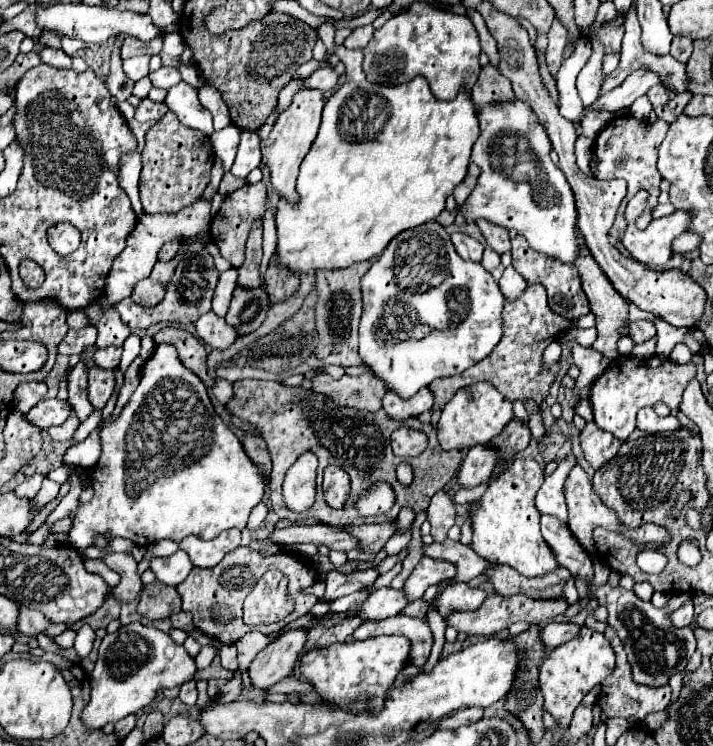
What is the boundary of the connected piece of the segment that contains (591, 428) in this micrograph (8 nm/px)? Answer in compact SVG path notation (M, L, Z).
M586 423L580 433L580 447L592 469L604 467L618 453L620 445L622 443L612 433L598 429L594 423Z

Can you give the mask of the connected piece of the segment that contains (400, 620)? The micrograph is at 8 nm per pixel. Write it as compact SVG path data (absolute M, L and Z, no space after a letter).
M394 615L386 621L364 621L352 637L356 641L362 641L378 635L404 635L406 639L410 639L410 663L416 667L426 665L434 639L424 619Z

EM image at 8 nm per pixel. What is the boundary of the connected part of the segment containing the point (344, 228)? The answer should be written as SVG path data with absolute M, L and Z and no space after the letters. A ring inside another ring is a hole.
M338 47L338 49L336 49L336 55L338 55L338 57L340 57L340 61L342 61L342 63L344 63L344 67L346 67L346 81L344 81L344 85L342 85L342 87L340 87L340 89L338 89L338 91L336 91L336 93L334 93L334 95L332 95L332 97L330 97L330 99L328 99L328 101L326 101L326 105L324 105L324 113L322 113L322 125L320 125L320 131L318 131L318 137L316 137L316 141L314 141L314 143L312 143L312 149L310 149L310 153L308 153L308 155L306 155L306 157L304 157L304 161L302 161L302 167L300 167L300 175L298 175L298 185L296 185L296 191L298 191L298 195L300 195L300 199L298 199L298 201L288 201L288 199L286 199L286 197L280 197L280 201L278 201L278 205L276 205L276 229L278 229L278 243L276 243L276 253L274 253L274 255L276 255L276 263L278 263L278 267L280 267L280 269L288 269L288 271L292 271L292 273L294 273L294 275L300 275L300 273L310 273L310 271L318 271L318 269L344 269L344 267L350 267L350 265L352 265L352 263L360 263L360 261L368 261L368 259L372 259L372 257L376 257L376 255L380 255L380 253L382 253L382 251L384 251L384 249L386 249L386 245L388 245L388 243L390 243L390 241L392 241L392 239L394 239L394 237L396 237L396 235L398 235L398 233L402 233L402 231L406 231L406 229L414 229L414 227L418 227L418 225L422 225L422 223L428 223L428 221L434 221L434 219L436 219L436 217L438 217L438 215L440 215L440 213L442 213L442 211L444 211L444 203L446 203L446 197L448 197L448 195L452 195L452 191L454 191L454 187L456 187L456 185L458 185L458 183L460 183L460 181L462 181L462 179L464 179L464 177L466 177L466 173L468 173L468 161L470 161L470 151L472 151L472 145L474 145L474 141L476 141L476 139L478 139L478 129L480 129L480 127L478 127L478 119L476 119L476 107L474 107L474 103L472 103L472 99L470 99L470 97L468 97L468 95L466 95L466 93L464 93L464 91L460 91L460 95L458 95L458 97L456 97L456 99L454 99L454 101L436 101L436 97L432 97L432 93L430 93L430 87L428 87L428 85L426 85L426 79L424 79L424 77L416 77L416 79L414 79L414 81L408 81L408 83L406 83L406 85L398 85L398 87L380 87L380 85L374 85L374 83L368 83L368 81L366 81L366 75L364 75L364 71L362 71L362 49L358 49L358 51L350 51L350 49L344 49L344 47ZM348 105L354 105L354 123L352 123L352 119L350 119L350 117L348 117L348 113L350 113L350 111L348 111ZM346 119L350 119L350 123L344 123L344 121L346 121ZM342 123L344 123L344 131L352 131L352 129L354 129L354 131L352 131L352 133L366 133L366 141L346 141L346 139L344 139L344 137L342 137Z

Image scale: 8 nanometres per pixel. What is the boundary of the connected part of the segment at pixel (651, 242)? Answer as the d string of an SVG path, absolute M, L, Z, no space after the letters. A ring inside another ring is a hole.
M672 213L652 221L644 231L628 227L622 237L622 245L630 257L642 265L664 265L672 257L672 239L686 231L686 223L690 223L686 213Z

